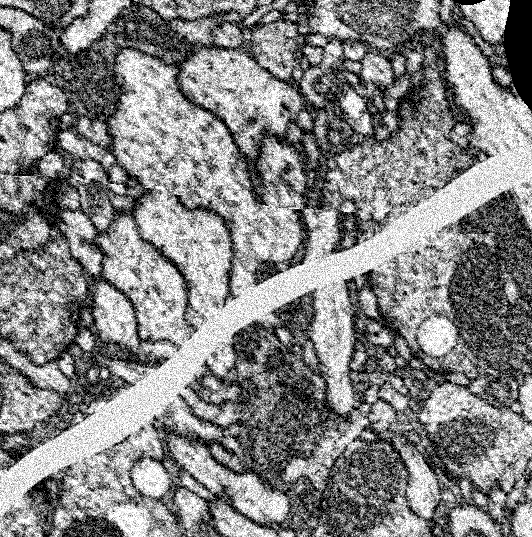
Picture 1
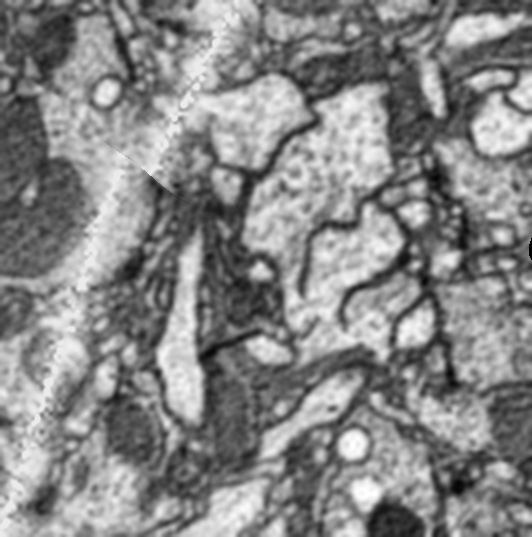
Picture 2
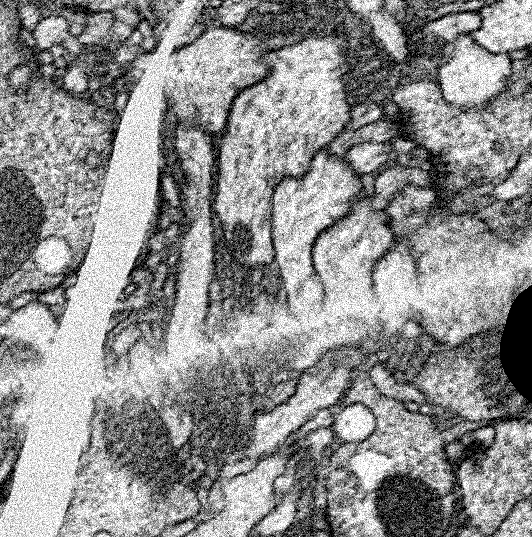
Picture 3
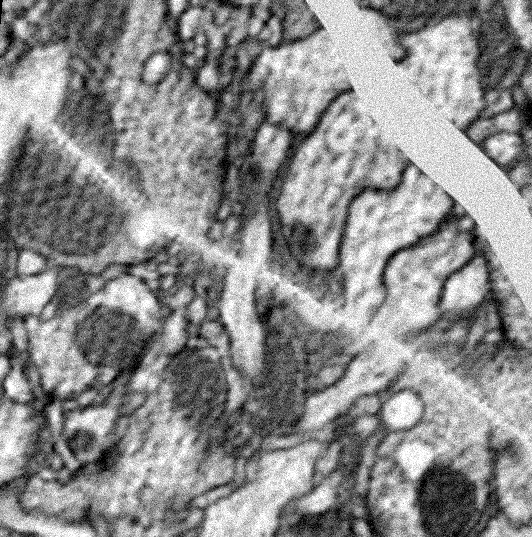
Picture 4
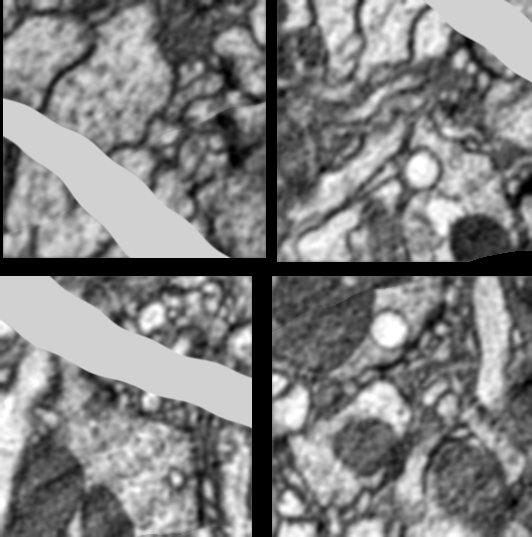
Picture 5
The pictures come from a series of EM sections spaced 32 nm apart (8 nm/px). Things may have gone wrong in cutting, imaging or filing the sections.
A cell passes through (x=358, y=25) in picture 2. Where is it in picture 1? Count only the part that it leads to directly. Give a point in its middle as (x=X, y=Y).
(x=166, y=8)

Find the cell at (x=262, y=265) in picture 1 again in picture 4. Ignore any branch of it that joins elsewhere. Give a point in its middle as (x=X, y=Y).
(x=365, y=138)

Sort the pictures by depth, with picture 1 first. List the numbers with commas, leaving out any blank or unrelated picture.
1, 5, 3, 4, 2

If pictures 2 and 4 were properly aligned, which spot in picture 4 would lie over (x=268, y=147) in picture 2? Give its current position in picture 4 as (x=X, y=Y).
(x=318, y=105)

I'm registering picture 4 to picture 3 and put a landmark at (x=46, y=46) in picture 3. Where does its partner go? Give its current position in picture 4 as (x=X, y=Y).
(x=190, y=36)

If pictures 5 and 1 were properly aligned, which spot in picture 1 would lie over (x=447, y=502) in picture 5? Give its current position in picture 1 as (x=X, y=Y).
(x=384, y=498)

